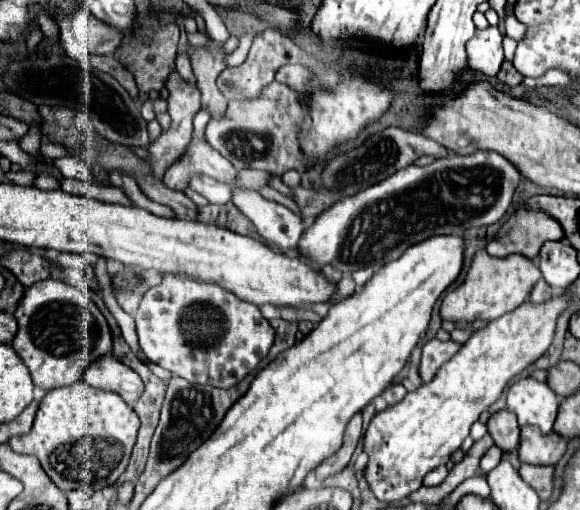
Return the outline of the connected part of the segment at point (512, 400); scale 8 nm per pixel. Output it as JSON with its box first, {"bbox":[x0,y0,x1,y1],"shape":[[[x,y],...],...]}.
{"bbox":[507,377,559,433],"shape":[[[525,377],[509,387],[507,409],[517,415],[521,427],[537,425],[543,433],[551,433],[559,409],[559,399],[547,383]]]}

